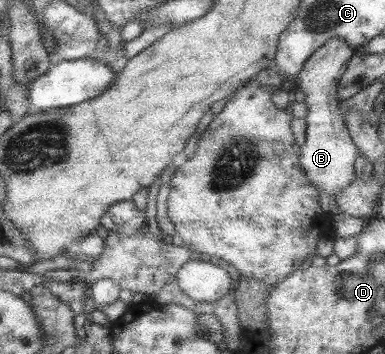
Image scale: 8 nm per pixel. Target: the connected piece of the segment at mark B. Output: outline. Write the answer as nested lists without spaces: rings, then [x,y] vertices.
[[[327,39],[308,57],[294,78],[297,90],[303,93],[302,103],[307,107],[306,116],[303,118],[306,124],[305,138],[299,149],[298,164],[316,190],[323,190],[333,199],[355,175],[353,162],[357,157],[356,147],[346,131],[344,119],[337,106],[341,101],[337,96],[338,80],[354,51],[355,49],[345,45],[341,39]]]

